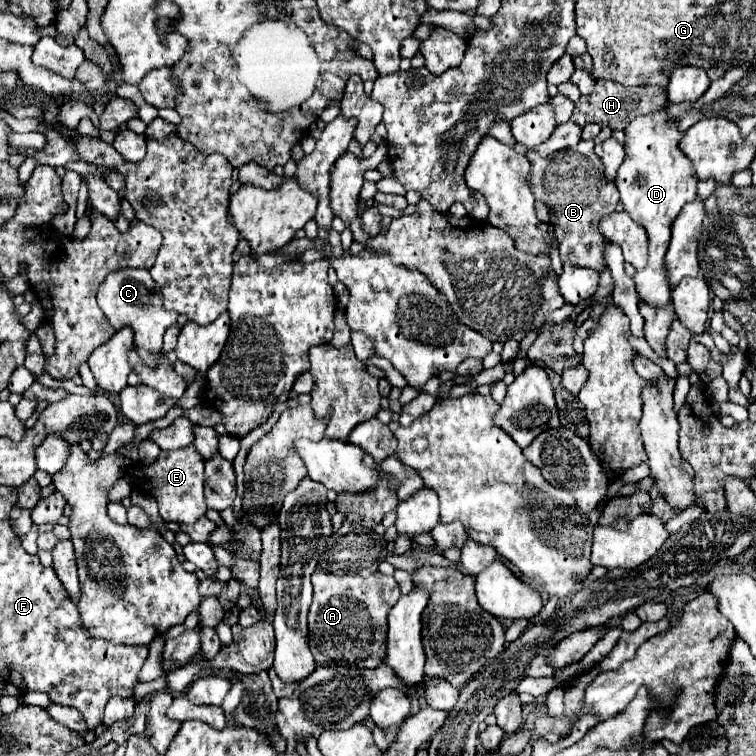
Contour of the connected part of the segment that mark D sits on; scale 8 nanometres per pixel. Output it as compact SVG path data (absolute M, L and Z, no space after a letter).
M664 110L650 114L650 116L638 116L632 120L632 124L626 126L626 158L618 168L616 176L616 188L620 192L624 210L630 214L630 218L638 224L642 224L648 232L648 264L644 270L634 274L634 284L638 290L640 300L646 304L652 304L654 308L664 308L664 304L670 302L670 282L668 282L668 270L664 264L664 256L670 244L670 226L674 218L680 214L682 206L696 196L696 174L692 172L690 160L680 152L678 142L682 134L676 130L676 122L668 120L668 114Z

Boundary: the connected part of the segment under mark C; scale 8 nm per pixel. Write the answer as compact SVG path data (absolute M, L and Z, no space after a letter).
M120 268L108 274L98 288L98 306L104 310L116 330L120 330L122 326L130 326L134 330L134 344L138 346L142 360L148 366L156 366L152 354L160 352L162 336L166 328L176 324L178 314L162 308L162 294L158 292L158 286L152 280L150 272L146 268Z

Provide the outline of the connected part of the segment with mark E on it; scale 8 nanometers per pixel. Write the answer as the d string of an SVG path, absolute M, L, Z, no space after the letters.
M194 446L172 450L172 452L160 452L158 460L154 464L134 466L130 468L120 480L116 480L116 486L108 490L108 502L122 502L122 498L130 496L132 490L148 492L160 506L160 516L164 522L186 522L194 524L200 516L206 514L206 502L204 502L204 460L196 452Z

